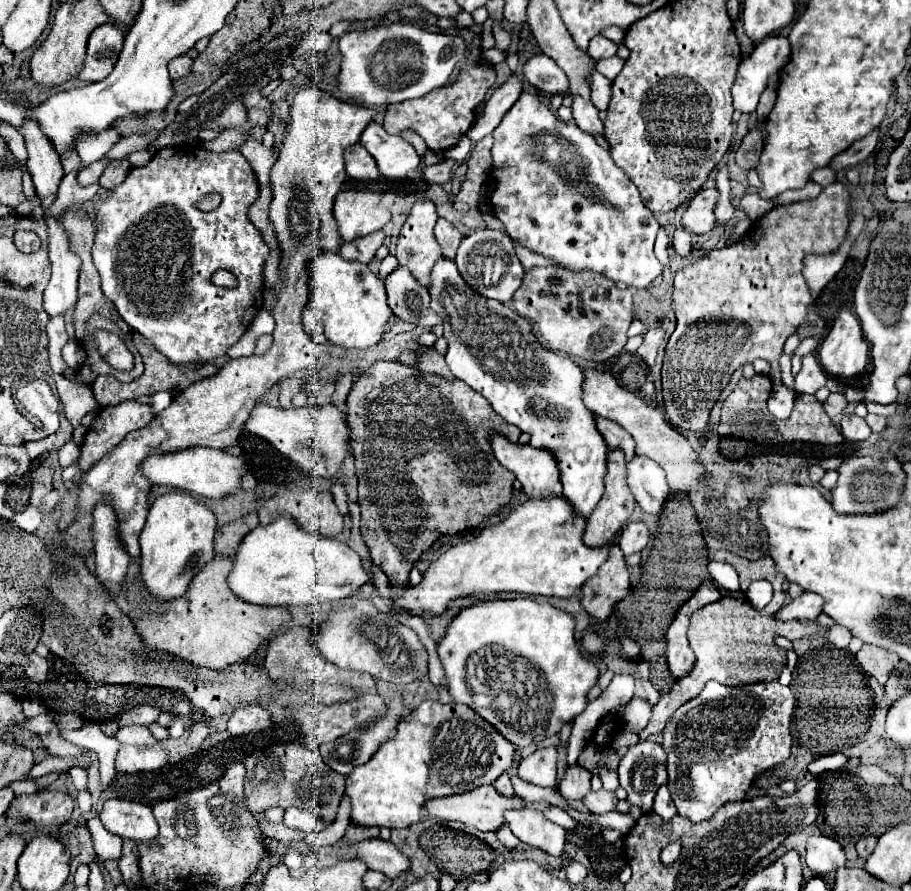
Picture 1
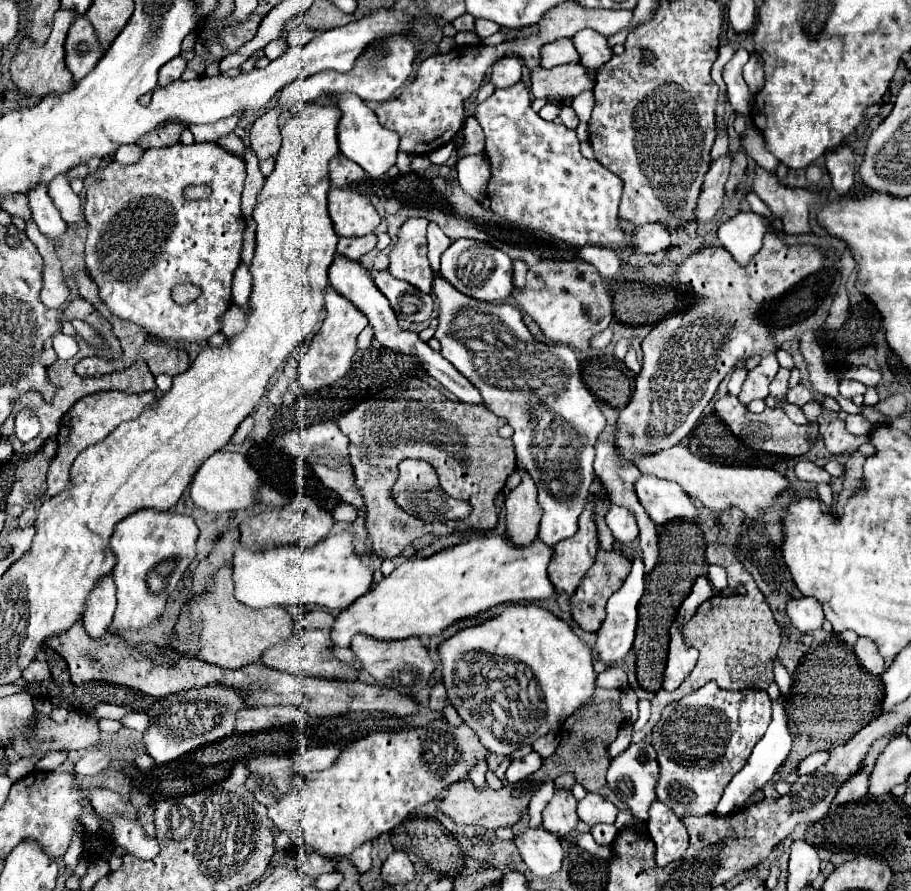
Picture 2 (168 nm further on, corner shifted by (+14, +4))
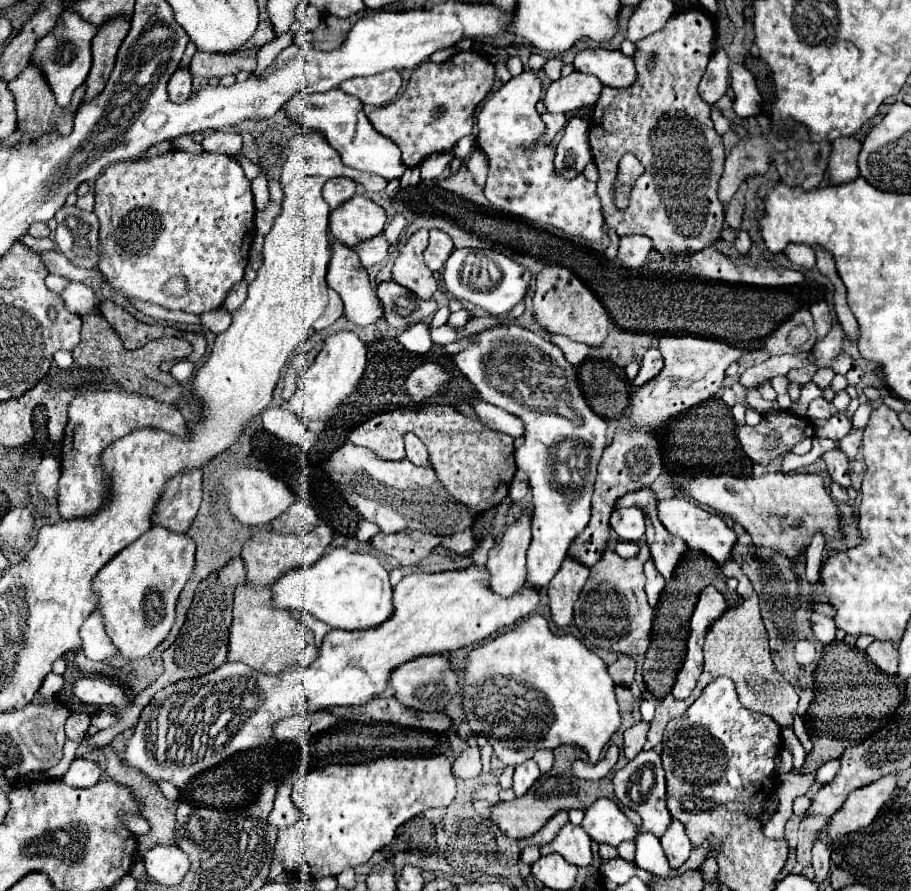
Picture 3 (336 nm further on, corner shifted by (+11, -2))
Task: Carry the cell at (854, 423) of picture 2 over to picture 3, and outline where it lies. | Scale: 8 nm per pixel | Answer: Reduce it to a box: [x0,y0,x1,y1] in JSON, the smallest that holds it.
[839,430,863,458]

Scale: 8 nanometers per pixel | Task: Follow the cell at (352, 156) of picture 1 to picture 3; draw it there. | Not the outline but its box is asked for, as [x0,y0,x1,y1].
[323,178,355,210]

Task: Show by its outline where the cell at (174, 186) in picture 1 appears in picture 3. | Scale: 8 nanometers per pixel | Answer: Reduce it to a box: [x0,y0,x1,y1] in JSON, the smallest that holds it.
[93,150,255,314]

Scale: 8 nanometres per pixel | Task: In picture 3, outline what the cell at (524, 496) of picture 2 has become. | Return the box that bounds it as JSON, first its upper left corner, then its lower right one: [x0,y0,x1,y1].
[489,512,531,598]

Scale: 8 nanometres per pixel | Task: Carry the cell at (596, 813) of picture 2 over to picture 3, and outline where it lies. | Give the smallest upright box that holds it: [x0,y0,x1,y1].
[581,798,637,846]

